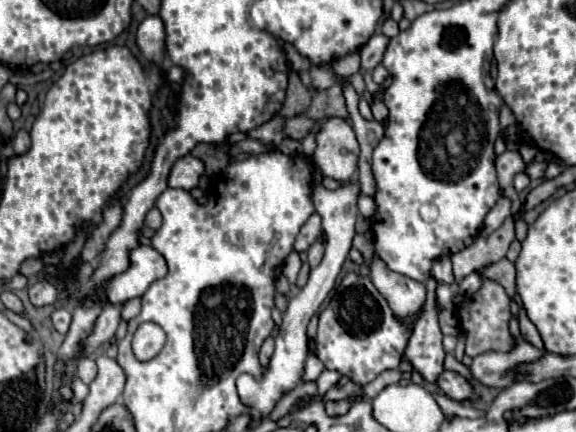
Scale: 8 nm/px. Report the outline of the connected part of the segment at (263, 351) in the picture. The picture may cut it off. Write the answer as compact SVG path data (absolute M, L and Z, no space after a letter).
M269 336L265 342L263 342L263 346L261 346L259 351L259 361L263 370L267 368L267 364L269 364L269 358L271 358L271 354L273 354L273 338Z

